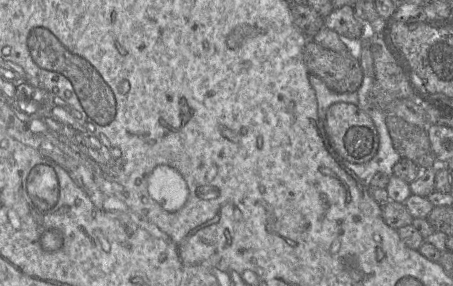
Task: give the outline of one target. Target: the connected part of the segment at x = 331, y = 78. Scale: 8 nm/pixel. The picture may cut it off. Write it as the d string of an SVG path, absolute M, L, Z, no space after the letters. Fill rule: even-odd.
M308 40L303 59L309 73L318 76L336 93L357 92L364 81L359 61L349 52L338 53Z

